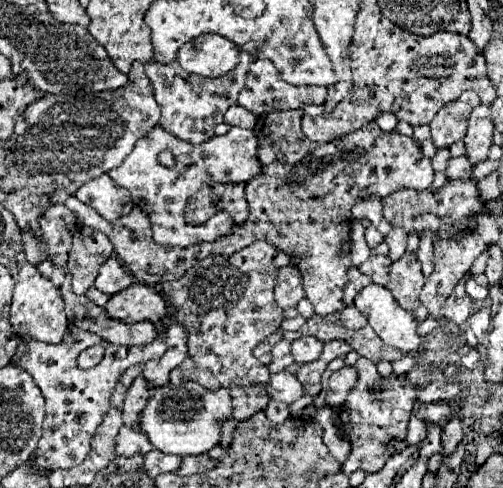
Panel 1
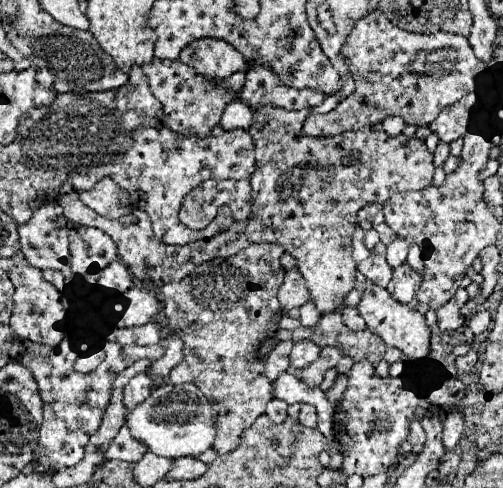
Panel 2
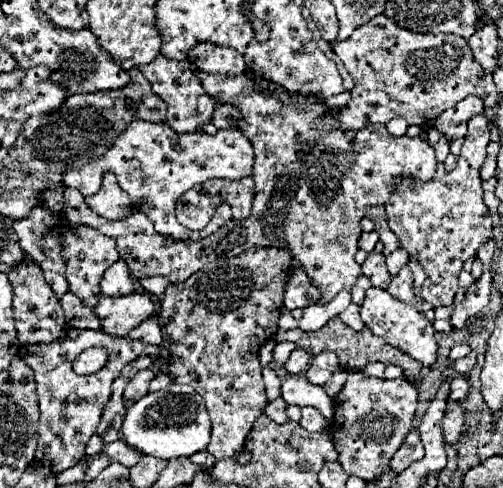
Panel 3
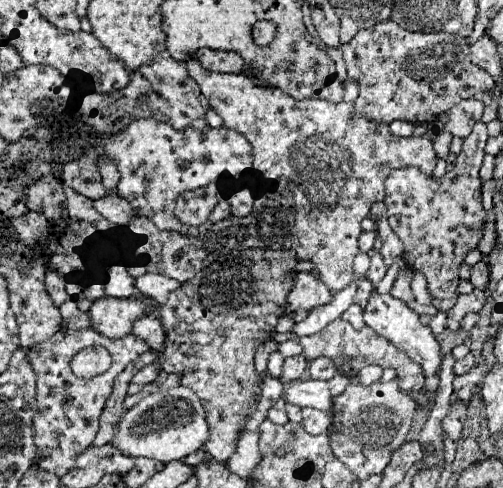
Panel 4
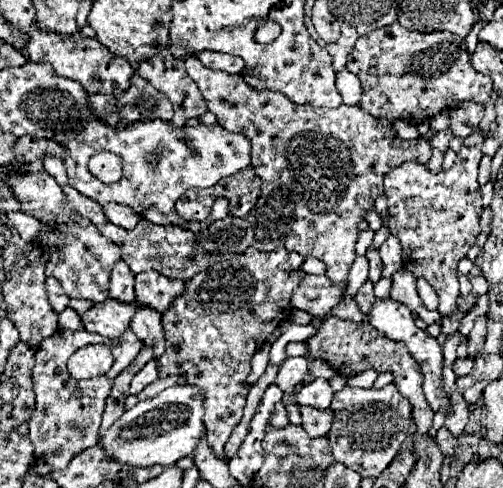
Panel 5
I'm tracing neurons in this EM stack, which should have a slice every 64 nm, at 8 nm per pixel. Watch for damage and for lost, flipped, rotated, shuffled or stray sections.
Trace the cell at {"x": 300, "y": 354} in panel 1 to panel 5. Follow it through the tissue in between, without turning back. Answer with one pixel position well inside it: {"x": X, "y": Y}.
{"x": 292, "y": 372}

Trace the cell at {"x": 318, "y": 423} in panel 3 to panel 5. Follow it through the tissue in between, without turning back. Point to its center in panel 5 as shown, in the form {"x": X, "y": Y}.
{"x": 317, "y": 423}

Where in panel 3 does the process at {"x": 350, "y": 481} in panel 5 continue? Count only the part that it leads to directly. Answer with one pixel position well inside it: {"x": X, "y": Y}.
{"x": 333, "y": 477}

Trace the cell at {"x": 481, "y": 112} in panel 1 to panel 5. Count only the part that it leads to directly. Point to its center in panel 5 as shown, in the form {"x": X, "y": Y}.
{"x": 438, "y": 217}

